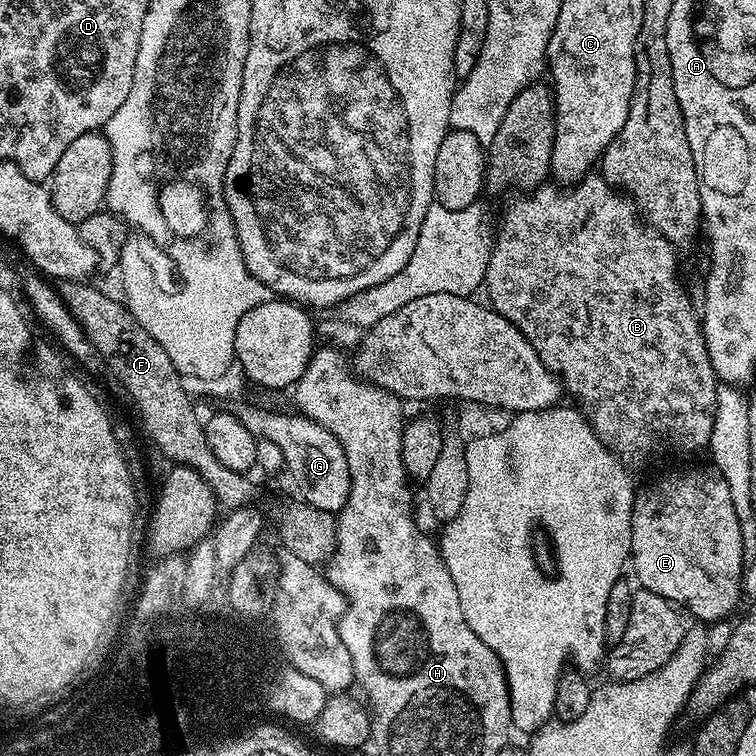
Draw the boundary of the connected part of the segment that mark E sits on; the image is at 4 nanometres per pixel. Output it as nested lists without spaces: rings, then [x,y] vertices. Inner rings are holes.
[[[712,466],[708,468],[692,468],[690,470],[680,470],[672,472],[644,487],[633,497],[632,516],[631,516],[631,553],[630,564],[634,566],[634,572],[639,582],[637,585],[643,590],[650,593],[658,594],[666,598],[673,605],[683,606],[692,612],[698,619],[697,621],[711,624],[717,620],[727,619],[738,606],[740,598],[743,599],[743,575],[746,569],[743,560],[742,533],[740,533],[740,524],[734,510],[732,498],[730,497],[730,488],[721,475],[721,473]]]

